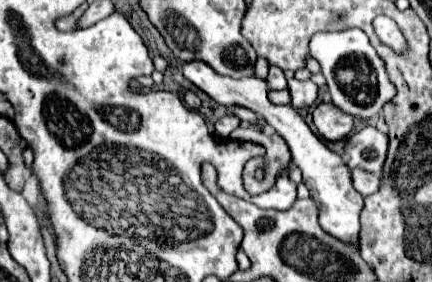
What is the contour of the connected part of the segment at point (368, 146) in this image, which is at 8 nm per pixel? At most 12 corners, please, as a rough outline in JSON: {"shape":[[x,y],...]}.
{"shape":[[367,125],[345,141],[351,169],[379,175],[387,135]]}

